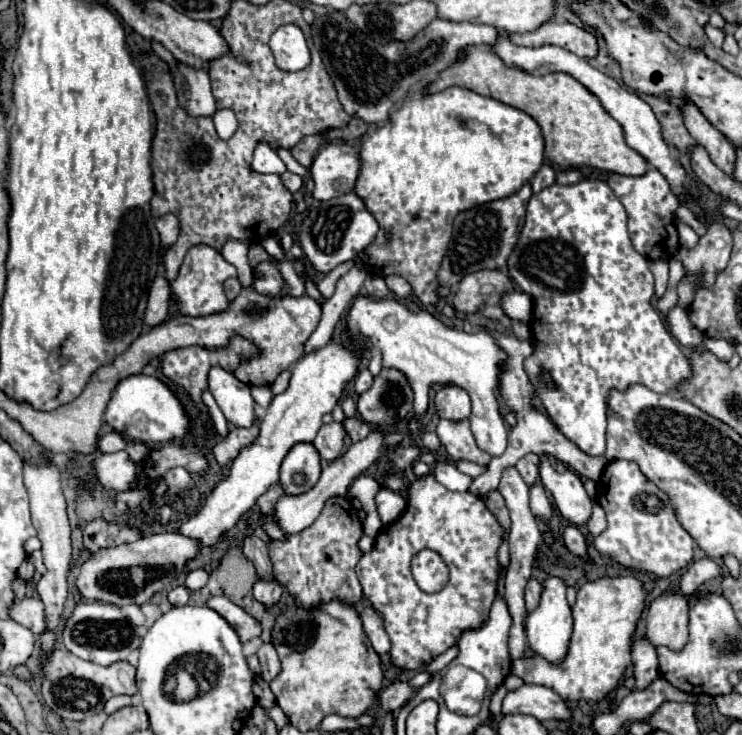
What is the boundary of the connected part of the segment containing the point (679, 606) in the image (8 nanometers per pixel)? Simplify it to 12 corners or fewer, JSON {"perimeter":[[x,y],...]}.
{"perimeter":[[680,592],[650,602],[646,636],[682,650],[690,602]]}

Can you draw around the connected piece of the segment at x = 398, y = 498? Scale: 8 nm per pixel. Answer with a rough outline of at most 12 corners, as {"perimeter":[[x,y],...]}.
{"perimeter":[[388,488],[376,496],[384,526],[394,522],[406,508],[406,498]]}

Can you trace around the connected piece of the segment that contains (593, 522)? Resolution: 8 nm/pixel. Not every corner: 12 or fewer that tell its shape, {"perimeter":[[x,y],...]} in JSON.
{"perimeter":[[598,502],[586,528],[592,536],[598,536],[606,530],[606,516]]}

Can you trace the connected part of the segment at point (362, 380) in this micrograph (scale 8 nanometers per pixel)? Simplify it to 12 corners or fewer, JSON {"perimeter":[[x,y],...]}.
{"perimeter":[[368,368],[356,376],[356,394],[362,394],[372,384]]}

